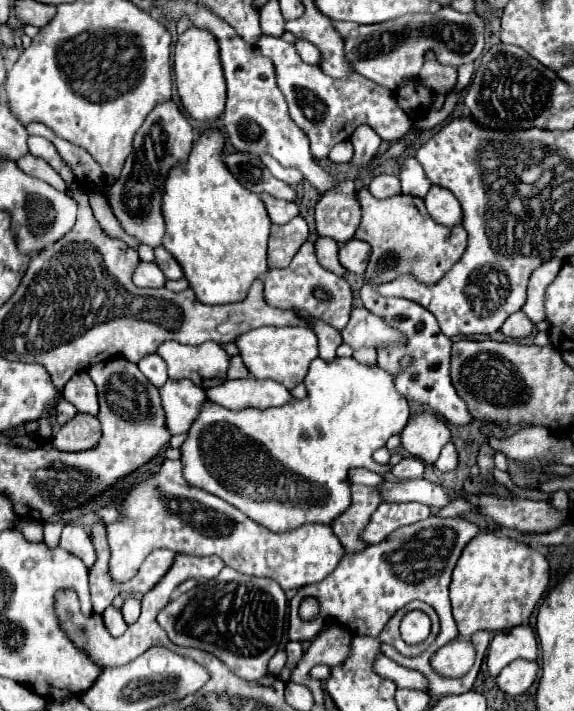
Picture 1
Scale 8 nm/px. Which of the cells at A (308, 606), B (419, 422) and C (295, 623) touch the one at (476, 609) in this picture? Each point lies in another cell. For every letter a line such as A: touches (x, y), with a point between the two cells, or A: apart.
A: apart
B: apart
C: touches (456, 631)

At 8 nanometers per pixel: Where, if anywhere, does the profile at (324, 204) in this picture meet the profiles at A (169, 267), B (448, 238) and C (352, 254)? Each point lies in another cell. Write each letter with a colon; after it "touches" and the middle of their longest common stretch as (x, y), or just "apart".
A: apart
B: touches (360, 213)
C: touches (347, 241)

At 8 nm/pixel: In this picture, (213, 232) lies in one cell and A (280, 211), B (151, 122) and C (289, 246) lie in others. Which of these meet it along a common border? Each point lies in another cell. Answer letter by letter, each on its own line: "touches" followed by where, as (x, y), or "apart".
A: touches (265, 209)
B: touches (164, 186)
C: touches (267, 246)

